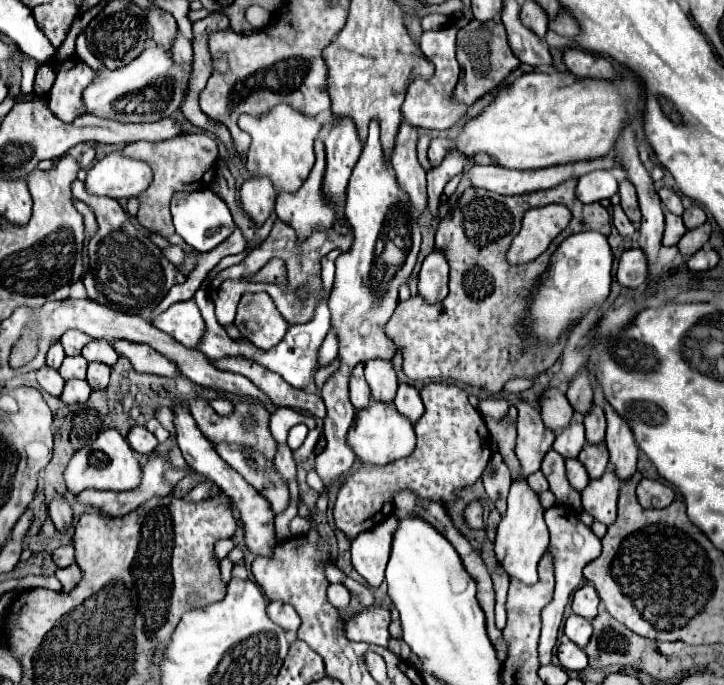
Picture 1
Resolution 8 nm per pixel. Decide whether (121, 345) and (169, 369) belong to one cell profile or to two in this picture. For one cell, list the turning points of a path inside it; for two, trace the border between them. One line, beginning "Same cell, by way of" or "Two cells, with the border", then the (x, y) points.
Same cell, by way of (145, 361)

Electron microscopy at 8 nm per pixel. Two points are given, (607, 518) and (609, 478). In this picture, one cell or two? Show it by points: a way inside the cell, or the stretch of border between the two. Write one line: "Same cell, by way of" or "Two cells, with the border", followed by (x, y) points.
Same cell, by way of (604, 515)

